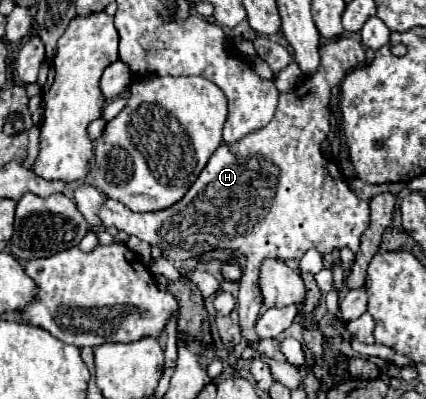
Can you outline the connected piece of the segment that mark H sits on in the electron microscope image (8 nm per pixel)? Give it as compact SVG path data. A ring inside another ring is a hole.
M341 37L329 45L321 47L321 65L317 73L305 75L303 83L289 93L279 95L279 105L263 129L243 137L237 145L219 145L213 157L207 161L205 169L199 173L197 181L189 187L185 197L171 205L169 209L135 213L119 201L107 199L101 209L101 219L107 227L117 227L127 235L135 235L163 251L167 259L185 261L189 257L199 257L213 249L235 249L245 255L245 271L249 269L249 279L243 279L239 289L239 325L243 337L251 347L259 343L255 335L255 321L261 307L259 271L265 259L301 259L309 249L317 249L327 255L335 249L349 247L353 253L359 249L359 237L369 227L369 203L359 199L341 177L337 165L327 165L321 155L321 141L329 133L329 97L331 87L339 85L349 71L365 63L365 49L353 37Z

